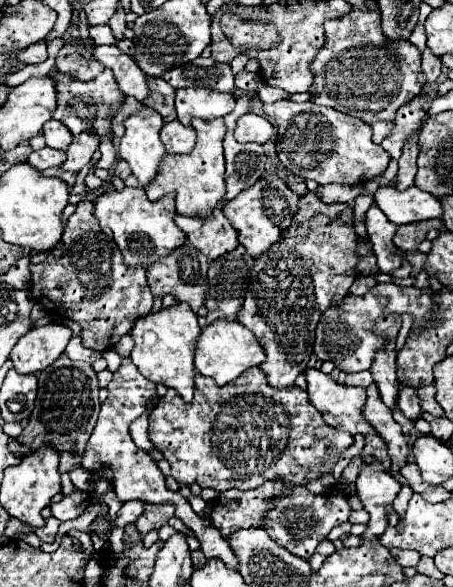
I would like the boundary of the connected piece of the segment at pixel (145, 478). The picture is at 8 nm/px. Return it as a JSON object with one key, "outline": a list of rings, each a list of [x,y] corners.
{"outline":[[[122,357],[122,365],[114,371],[114,377],[108,385],[108,399],[102,403],[102,409],[100,409],[100,415],[98,415],[98,421],[96,421],[96,427],[90,435],[90,441],[84,449],[84,455],[82,455],[82,467],[92,473],[92,475],[98,475],[98,477],[104,477],[112,487],[114,487],[114,493],[116,497],[124,503],[124,501],[130,501],[130,499],[142,499],[146,503],[172,503],[176,505],[176,517],[184,521],[184,525],[188,529],[194,531],[194,535],[198,537],[200,541],[200,547],[204,551],[204,555],[210,559],[210,557],[216,557],[216,559],[222,559],[226,567],[230,569],[236,569],[238,567],[238,561],[236,561],[236,555],[232,553],[230,545],[222,539],[220,531],[210,527],[206,523],[206,519],[200,519],[188,499],[180,493],[180,491],[170,491],[166,487],[166,479],[162,475],[162,471],[158,469],[158,463],[150,457],[150,453],[146,451],[140,451],[132,437],[130,437],[130,423],[134,419],[138,419],[140,415],[148,413],[150,409],[150,401],[156,397],[156,385],[152,381],[146,381],[138,367],[132,363],[130,357]]]}

